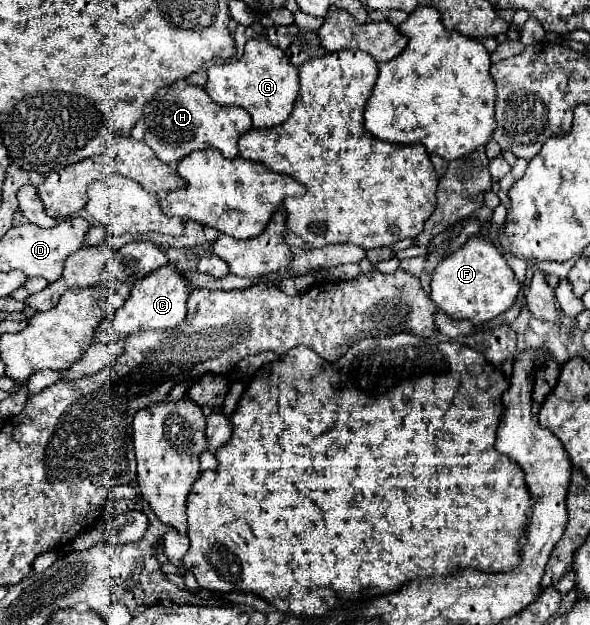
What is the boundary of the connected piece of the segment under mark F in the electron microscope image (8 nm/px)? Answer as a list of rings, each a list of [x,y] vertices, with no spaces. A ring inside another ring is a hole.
[[[483,235],[469,237],[461,249],[447,255],[437,265],[431,279],[431,299],[439,311],[447,313],[453,319],[469,319],[475,325],[481,325],[505,313],[515,303],[519,291],[521,285],[513,269],[507,265],[503,253]]]

